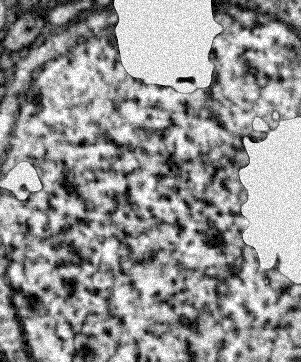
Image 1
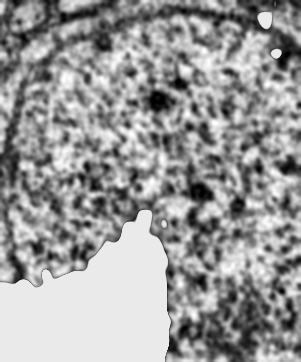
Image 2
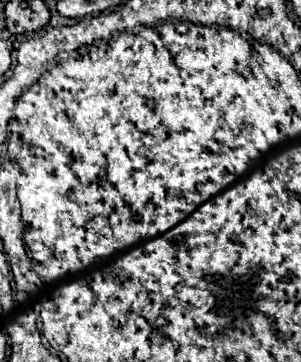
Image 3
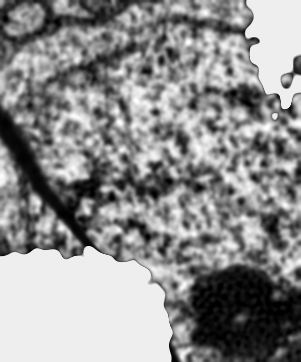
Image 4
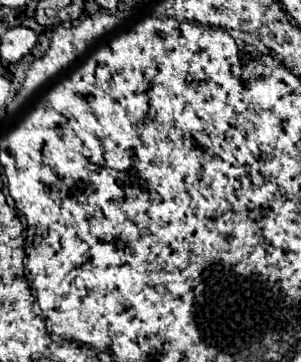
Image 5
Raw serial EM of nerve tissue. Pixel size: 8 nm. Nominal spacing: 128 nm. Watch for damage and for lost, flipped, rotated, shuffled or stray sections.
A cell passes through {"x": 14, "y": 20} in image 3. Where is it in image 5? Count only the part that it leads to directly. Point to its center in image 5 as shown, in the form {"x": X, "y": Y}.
{"x": 65, "y": 4}

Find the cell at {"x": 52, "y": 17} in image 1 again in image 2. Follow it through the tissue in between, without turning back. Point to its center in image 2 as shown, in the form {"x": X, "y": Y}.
{"x": 73, "y": 3}

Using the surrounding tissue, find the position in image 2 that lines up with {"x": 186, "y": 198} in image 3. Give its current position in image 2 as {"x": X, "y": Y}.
{"x": 192, "y": 195}

